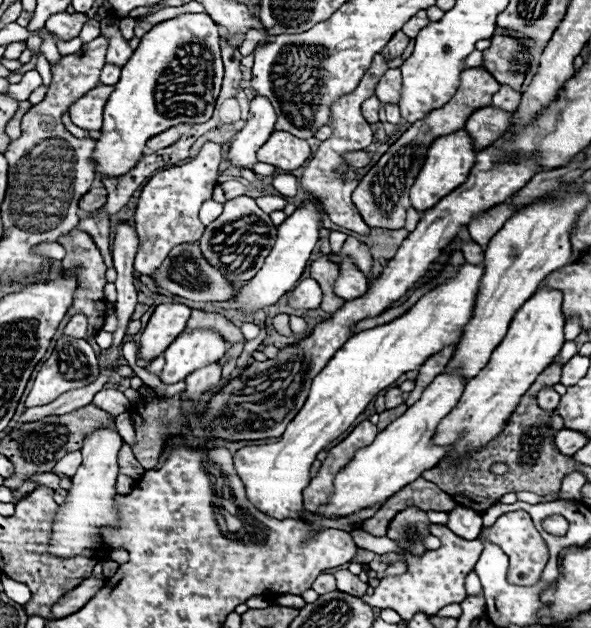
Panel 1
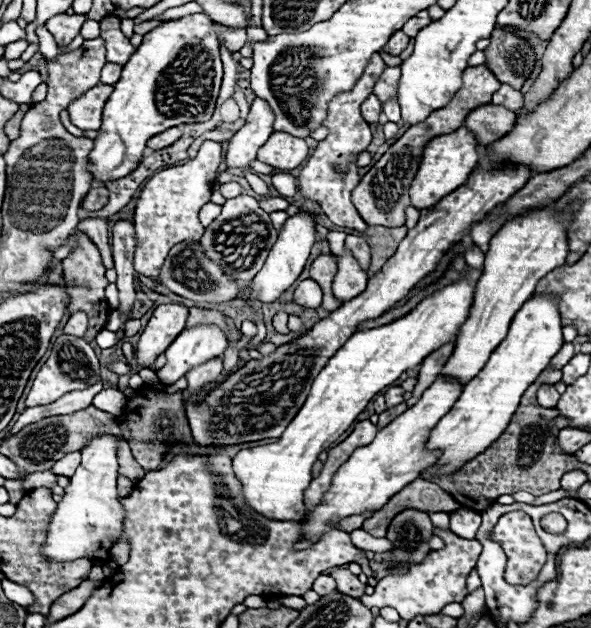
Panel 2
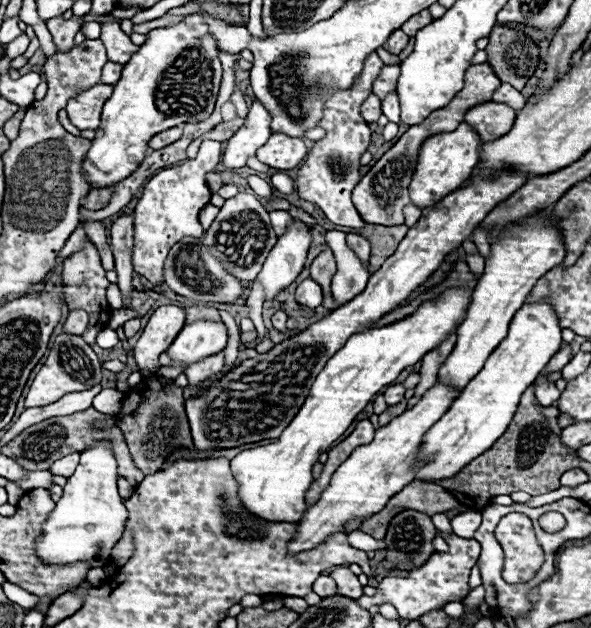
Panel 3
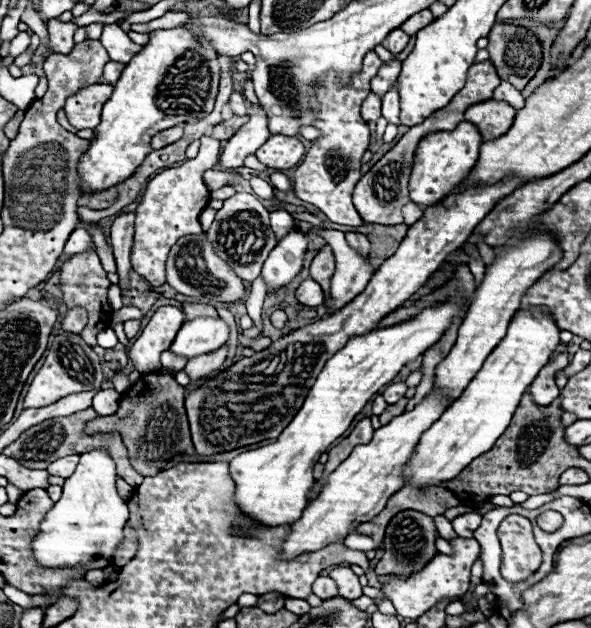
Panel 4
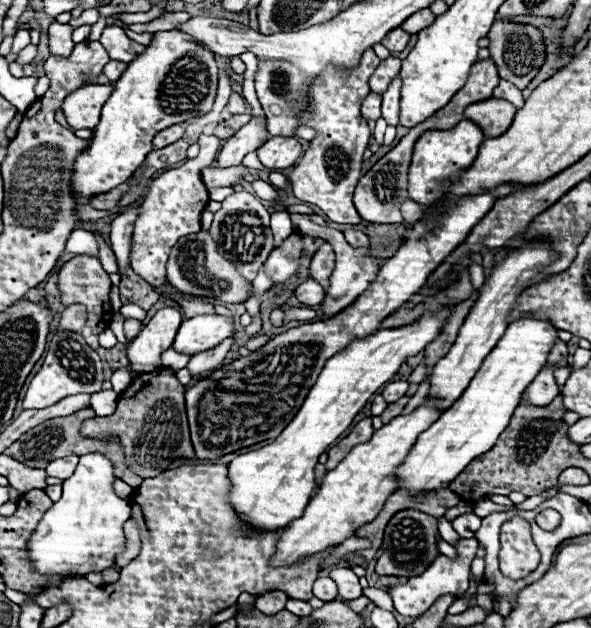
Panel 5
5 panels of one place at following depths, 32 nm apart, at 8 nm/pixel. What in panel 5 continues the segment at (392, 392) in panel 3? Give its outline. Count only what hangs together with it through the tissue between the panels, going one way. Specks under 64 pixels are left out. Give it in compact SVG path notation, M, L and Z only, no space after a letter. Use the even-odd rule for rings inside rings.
M390 382L384 388L382 396L384 396L386 402L396 402L398 398L402 398L406 394L406 390L408 390L408 382Z

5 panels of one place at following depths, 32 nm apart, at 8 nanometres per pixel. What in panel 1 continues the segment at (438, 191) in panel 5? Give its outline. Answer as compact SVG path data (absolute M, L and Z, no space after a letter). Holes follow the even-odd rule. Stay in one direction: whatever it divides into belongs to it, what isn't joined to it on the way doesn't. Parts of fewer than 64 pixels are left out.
M464 130L456 132L456 134L442 136L442 140L434 140L434 144L428 148L424 168L420 170L416 182L410 190L412 208L418 212L424 212L424 210L430 210L432 206L436 206L446 194L456 190L468 178L468 172L474 162L476 162L476 152L474 152L470 136Z

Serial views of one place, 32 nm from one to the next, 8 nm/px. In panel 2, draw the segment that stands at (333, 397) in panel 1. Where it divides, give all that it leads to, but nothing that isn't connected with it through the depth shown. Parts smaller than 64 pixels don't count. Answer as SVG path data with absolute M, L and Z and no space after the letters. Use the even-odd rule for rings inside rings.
M468 266L456 282L426 296L406 316L394 320L392 324L352 334L314 378L304 406L288 424L280 440L266 446L244 448L234 456L232 466L242 482L244 498L252 508L256 508L256 512L262 512L272 520L304 518L306 508L302 494L312 482L310 468L318 460L318 454L352 426L356 416L382 388L396 382L404 370L422 364L424 358L440 346L458 338L460 326L468 320L480 276L480 270Z

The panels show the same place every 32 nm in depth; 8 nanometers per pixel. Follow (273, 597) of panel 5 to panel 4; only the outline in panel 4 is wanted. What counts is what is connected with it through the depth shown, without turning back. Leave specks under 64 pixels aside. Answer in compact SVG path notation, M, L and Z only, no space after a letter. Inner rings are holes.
M276 592L276 594L264 594L264 596L260 596L260 600L258 600L258 608L262 608L264 612L276 612L276 610L282 610L284 608L284 596L280 594L280 592Z

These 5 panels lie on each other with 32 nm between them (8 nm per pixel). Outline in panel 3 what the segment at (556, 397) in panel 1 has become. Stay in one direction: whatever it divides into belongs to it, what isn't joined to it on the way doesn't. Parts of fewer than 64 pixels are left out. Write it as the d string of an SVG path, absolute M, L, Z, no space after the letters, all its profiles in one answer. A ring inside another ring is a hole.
M542 376L536 380L536 390L534 390L534 394L536 394L536 400L538 400L540 406L552 406L552 404L560 398L560 392L556 390L554 382L548 382L548 380L542 378Z

